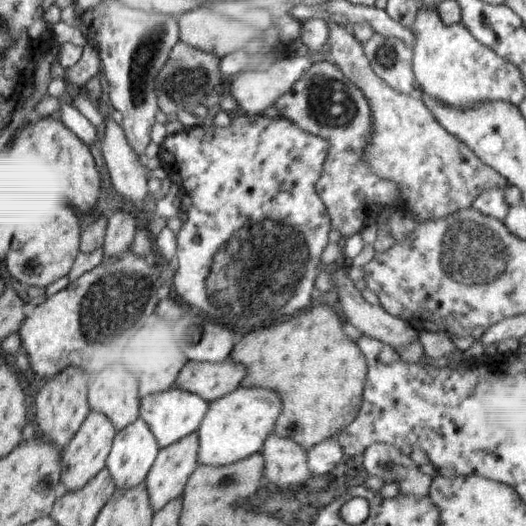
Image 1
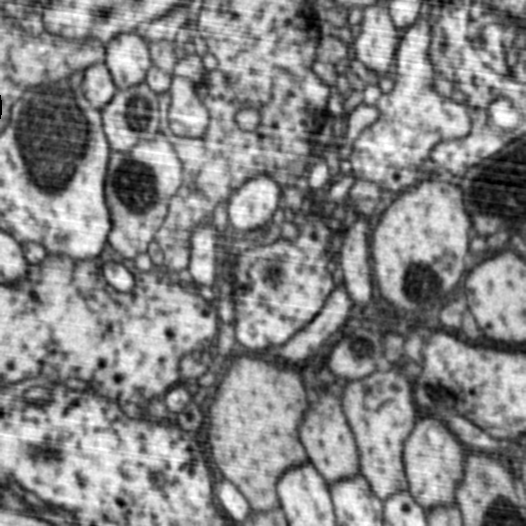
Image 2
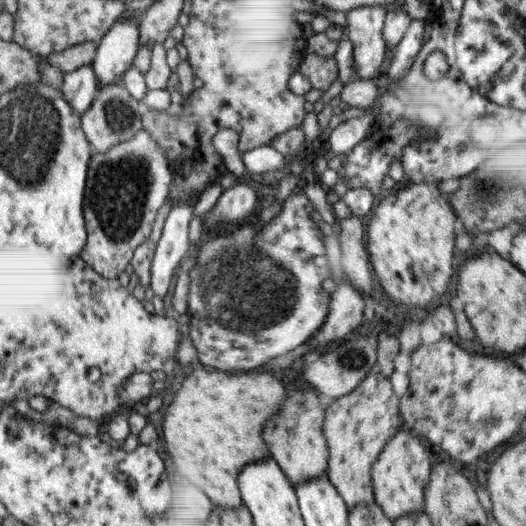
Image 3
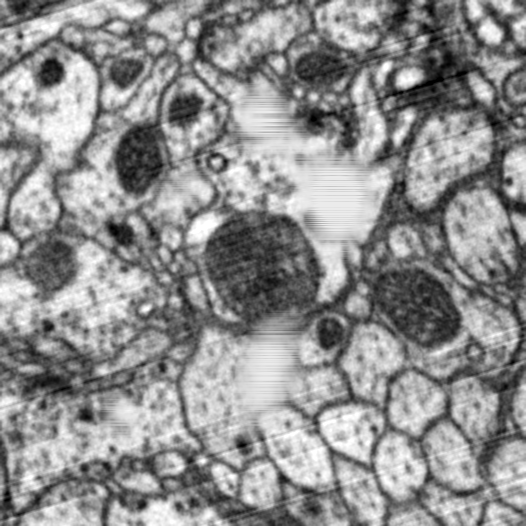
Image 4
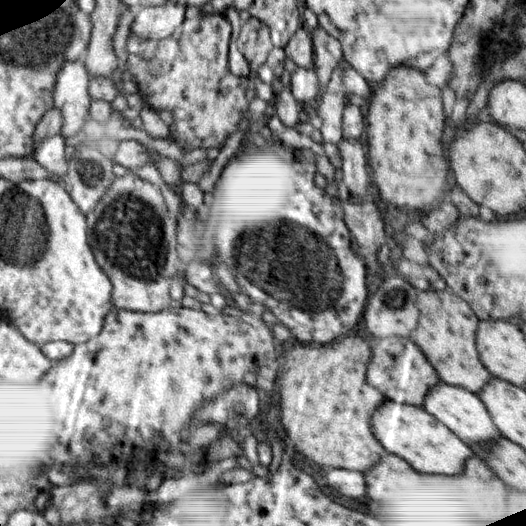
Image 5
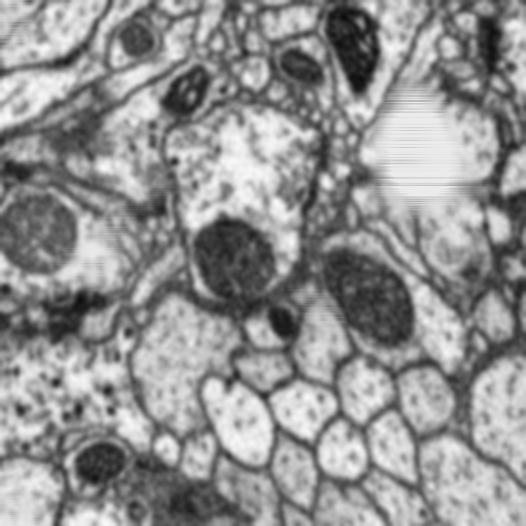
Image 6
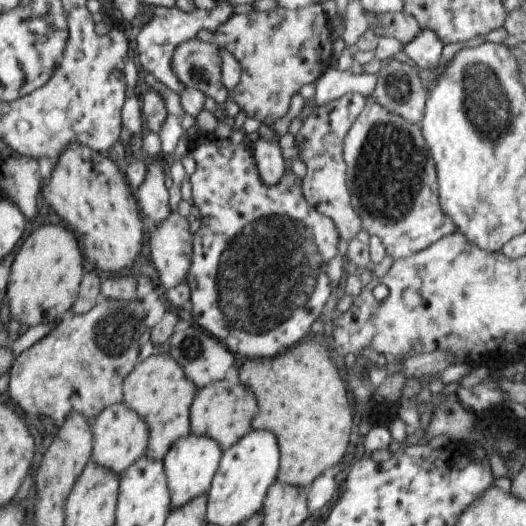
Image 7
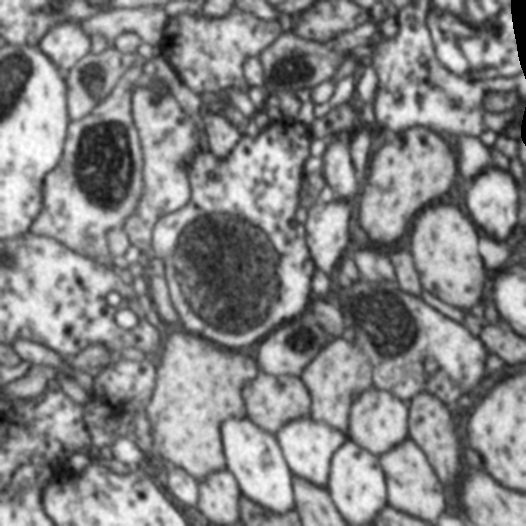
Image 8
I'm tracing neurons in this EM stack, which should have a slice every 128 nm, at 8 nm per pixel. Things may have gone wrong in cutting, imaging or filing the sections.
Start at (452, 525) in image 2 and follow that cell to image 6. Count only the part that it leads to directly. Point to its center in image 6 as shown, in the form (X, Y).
(391, 449)

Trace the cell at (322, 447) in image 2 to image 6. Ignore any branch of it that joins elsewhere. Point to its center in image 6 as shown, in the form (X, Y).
(263, 372)

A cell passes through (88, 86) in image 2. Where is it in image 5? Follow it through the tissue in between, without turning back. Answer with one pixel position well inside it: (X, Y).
(54, 153)

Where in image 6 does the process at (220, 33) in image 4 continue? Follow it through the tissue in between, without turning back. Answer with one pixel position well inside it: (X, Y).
(277, 25)

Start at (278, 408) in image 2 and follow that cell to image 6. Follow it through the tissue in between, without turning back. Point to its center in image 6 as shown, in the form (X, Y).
(183, 343)

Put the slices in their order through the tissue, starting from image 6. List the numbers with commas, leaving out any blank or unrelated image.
6, 1, 4, 8, 7, 5, 3, 2

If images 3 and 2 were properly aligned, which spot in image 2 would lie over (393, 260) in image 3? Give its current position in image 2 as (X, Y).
(406, 246)

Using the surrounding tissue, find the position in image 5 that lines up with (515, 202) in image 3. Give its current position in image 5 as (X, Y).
(490, 69)

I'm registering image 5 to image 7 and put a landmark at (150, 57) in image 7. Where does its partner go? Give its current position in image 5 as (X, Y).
(294, 7)

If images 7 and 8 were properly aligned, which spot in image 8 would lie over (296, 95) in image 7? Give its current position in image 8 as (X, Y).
(189, 97)

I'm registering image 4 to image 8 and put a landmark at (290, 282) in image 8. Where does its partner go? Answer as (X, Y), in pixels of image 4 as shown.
(324, 279)

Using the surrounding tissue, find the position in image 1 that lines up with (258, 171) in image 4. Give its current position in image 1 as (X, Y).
(256, 174)

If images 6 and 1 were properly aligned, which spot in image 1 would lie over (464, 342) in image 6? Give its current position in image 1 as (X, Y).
(31, 328)

